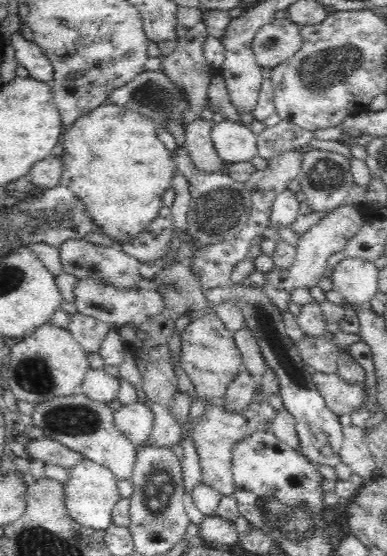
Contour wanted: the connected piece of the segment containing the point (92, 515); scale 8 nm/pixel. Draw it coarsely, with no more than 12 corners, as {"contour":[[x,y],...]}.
{"contour":[[82,459],[64,503],[78,524],[106,531],[121,499],[114,473]]}

